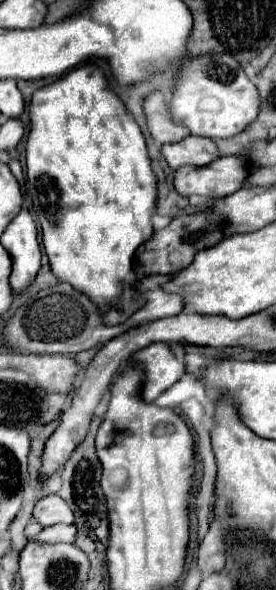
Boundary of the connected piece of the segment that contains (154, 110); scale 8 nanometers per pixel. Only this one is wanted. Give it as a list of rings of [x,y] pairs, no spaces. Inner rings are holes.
[[[161,91],[151,93],[145,99],[143,107],[145,107],[149,131],[151,131],[153,139],[159,141],[161,145],[175,143],[175,141],[181,141],[181,139],[191,135],[189,129],[185,129],[185,125],[177,125],[171,119],[171,113],[169,113],[169,107],[167,107],[167,95],[165,93],[161,93]]]

